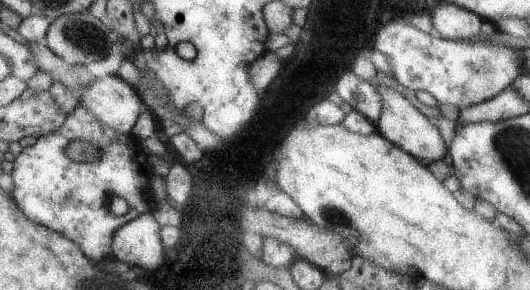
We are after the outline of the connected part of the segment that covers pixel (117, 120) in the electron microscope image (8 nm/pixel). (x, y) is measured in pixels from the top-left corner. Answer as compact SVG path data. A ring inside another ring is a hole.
M120 75L99 77L80 100L106 125L132 134L149 106L139 88Z

